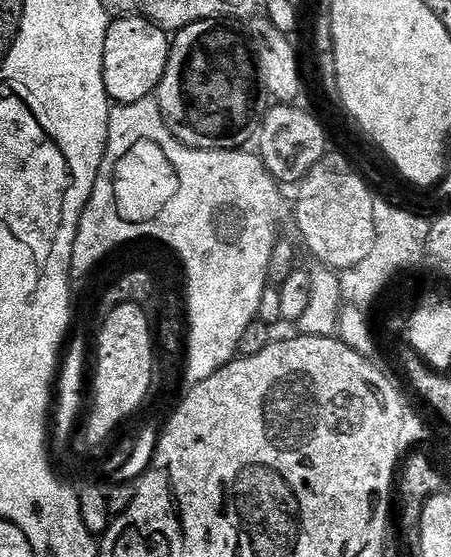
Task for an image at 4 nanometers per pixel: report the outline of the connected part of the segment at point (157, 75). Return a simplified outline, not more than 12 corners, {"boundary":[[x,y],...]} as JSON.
{"boundary":[[144,16],[110,21],[103,80],[114,103],[150,97],[171,38]]}

